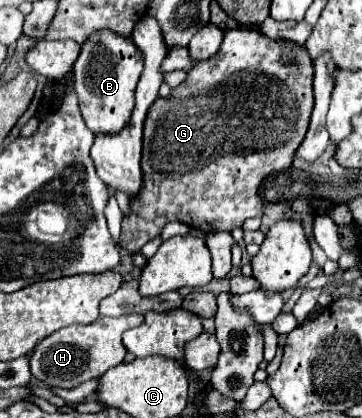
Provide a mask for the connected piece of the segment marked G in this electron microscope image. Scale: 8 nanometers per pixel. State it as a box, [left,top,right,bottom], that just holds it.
[118,27,314,253]

